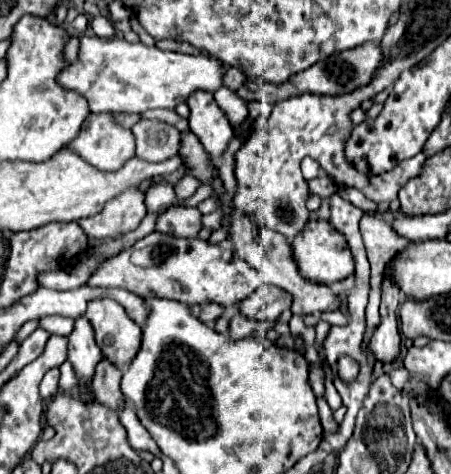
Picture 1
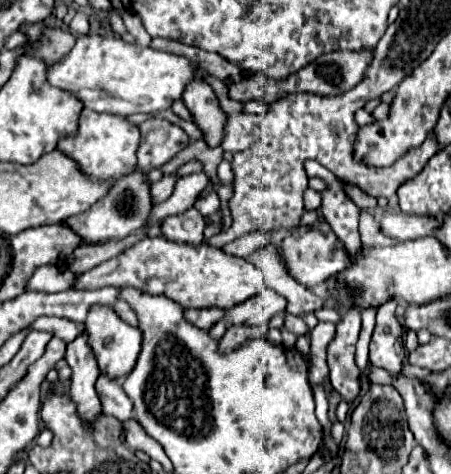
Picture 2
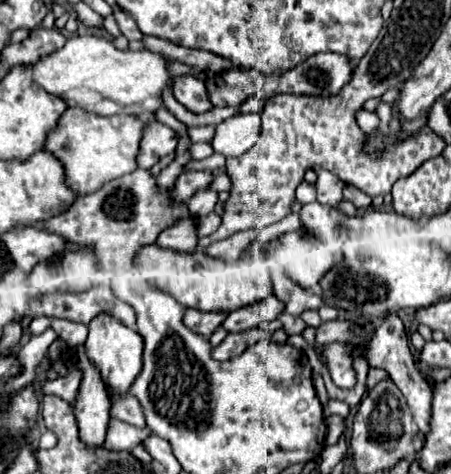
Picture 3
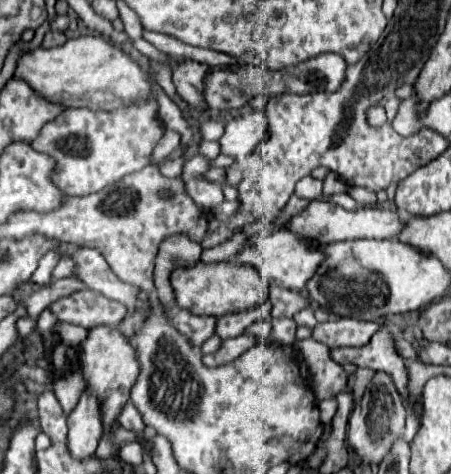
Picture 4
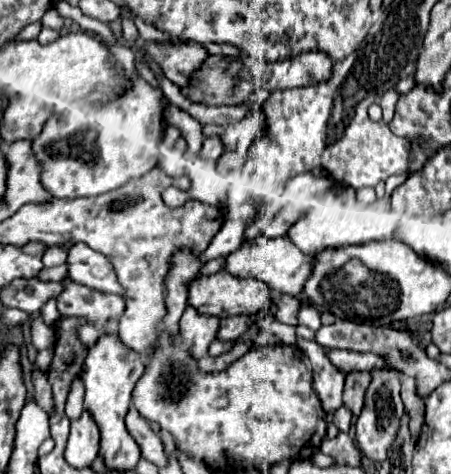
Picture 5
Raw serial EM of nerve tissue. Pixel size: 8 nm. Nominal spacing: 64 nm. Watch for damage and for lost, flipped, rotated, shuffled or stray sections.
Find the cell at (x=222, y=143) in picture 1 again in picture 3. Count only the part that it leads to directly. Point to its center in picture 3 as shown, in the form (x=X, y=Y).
(x=192, y=93)

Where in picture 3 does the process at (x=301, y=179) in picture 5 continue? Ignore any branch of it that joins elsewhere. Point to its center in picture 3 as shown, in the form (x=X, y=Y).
(x=306, y=195)

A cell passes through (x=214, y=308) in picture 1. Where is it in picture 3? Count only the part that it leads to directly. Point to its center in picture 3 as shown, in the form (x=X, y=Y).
(x=204, y=324)

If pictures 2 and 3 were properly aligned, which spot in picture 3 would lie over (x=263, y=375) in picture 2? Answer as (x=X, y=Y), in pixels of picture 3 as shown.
(x=268, y=374)

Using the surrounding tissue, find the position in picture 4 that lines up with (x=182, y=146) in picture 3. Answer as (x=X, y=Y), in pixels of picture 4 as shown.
(x=187, y=145)

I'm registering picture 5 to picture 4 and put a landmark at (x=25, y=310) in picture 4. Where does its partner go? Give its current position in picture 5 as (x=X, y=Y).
(x=28, y=309)

